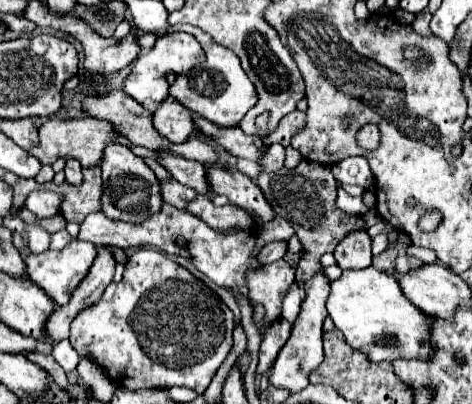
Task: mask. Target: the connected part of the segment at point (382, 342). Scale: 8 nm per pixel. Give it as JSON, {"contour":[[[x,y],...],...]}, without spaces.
{"contour":[[[374,267],[342,271],[340,279],[330,281],[326,311],[334,321],[334,327],[342,331],[346,343],[364,351],[376,363],[392,363],[394,359],[408,357],[430,357],[430,321],[404,297],[394,277]]]}

